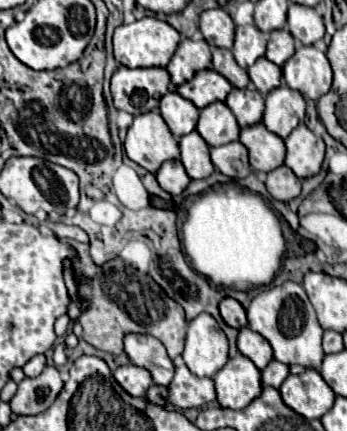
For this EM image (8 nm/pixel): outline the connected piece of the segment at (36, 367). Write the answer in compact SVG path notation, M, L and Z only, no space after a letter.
M40 354L40 356L34 356L22 370L28 378L36 378L44 368L46 368L46 358Z

